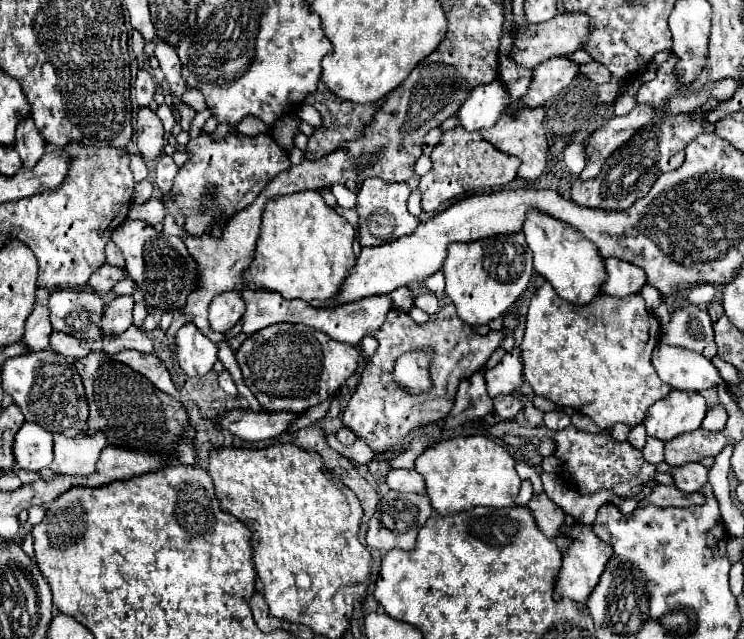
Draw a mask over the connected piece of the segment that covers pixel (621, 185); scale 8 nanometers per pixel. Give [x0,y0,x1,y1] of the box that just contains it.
[572,113,714,211]

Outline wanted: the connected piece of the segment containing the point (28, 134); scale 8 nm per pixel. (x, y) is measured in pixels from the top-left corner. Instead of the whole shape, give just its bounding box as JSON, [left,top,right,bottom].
[14,119,46,169]

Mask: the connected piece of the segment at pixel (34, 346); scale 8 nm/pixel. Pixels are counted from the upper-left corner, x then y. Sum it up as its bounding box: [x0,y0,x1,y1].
[22,303,52,353]

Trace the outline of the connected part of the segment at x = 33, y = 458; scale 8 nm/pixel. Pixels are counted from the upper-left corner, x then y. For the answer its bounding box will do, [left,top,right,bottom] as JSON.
[14,423,52,471]

